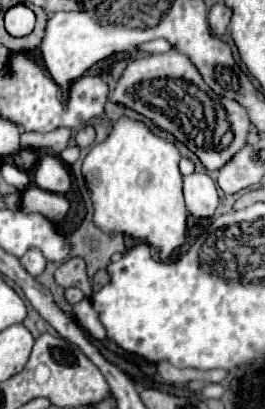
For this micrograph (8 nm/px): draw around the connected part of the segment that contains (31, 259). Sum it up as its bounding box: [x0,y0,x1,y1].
[20,249,46,277]

